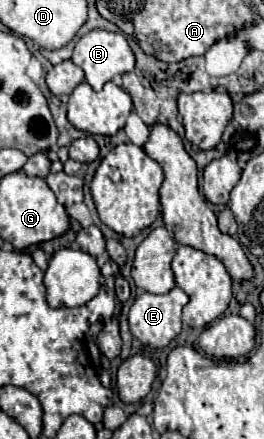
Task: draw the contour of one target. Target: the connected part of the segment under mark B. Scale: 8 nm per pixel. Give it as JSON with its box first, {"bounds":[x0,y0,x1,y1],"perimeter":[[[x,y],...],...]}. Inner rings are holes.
{"bounds":[71,31,135,91],"perimeter":[[[89,31],[83,35],[73,51],[71,61],[83,69],[85,81],[101,91],[115,75],[129,73],[135,67],[135,55],[121,33]]]}

